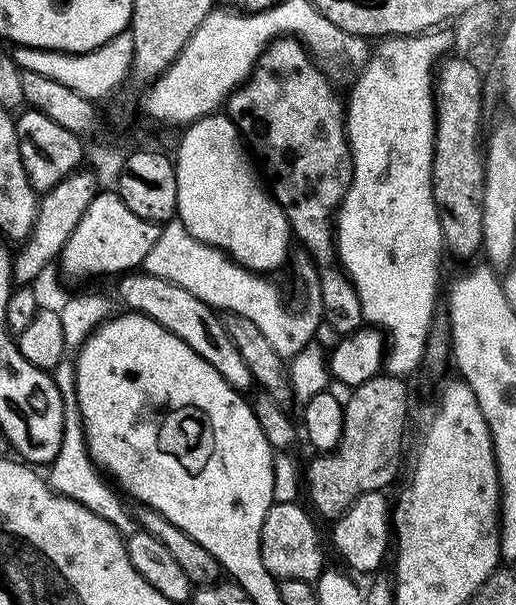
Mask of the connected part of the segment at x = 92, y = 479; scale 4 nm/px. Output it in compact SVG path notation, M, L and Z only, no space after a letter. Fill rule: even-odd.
M57 375L55 379L56 386L63 397L63 438L62 444L59 446L58 456L55 457L48 468L50 470L50 472L48 471L49 485L58 493L83 504L86 508L90 508L91 511L108 523L114 524L116 530L125 538L139 533L139 522L136 521L130 510L128 512L120 500L121 495L103 478L88 454L84 421L81 418L81 408L77 400L75 375Z

